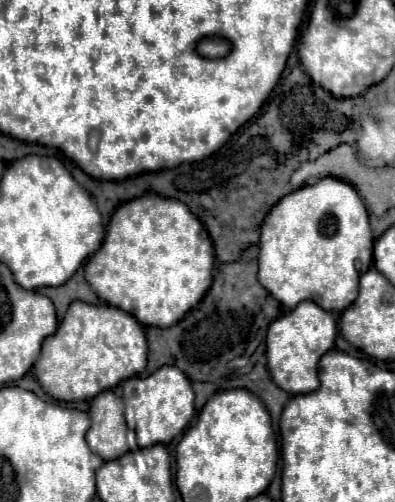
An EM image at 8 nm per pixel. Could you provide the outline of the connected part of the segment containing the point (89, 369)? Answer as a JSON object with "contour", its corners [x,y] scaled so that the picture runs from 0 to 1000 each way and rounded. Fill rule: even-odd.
{"contour":[[[177,604],[167,635],[147,659],[106,687],[106,703],[81,731],[106,775],[147,799],[223,799],[268,775],[289,775],[324,751],[370,735],[375,687],[354,643],[319,620],[278,608]]]}

